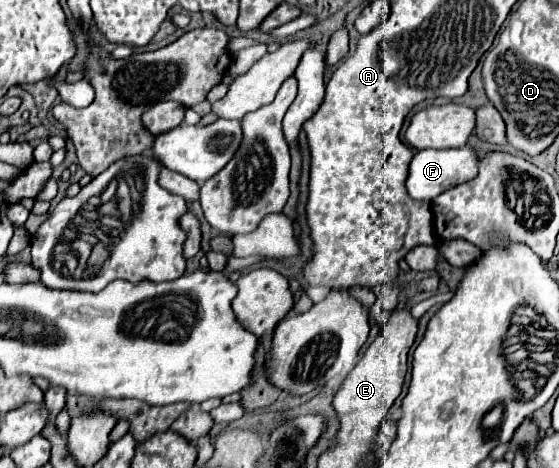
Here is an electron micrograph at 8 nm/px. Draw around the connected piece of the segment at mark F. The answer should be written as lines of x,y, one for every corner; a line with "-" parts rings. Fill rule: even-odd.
468,144
450,150
420,150
414,154
410,162
410,176
406,180
406,188
414,200
432,200
438,194
446,192
448,188
472,180
476,174
478,174
478,156

